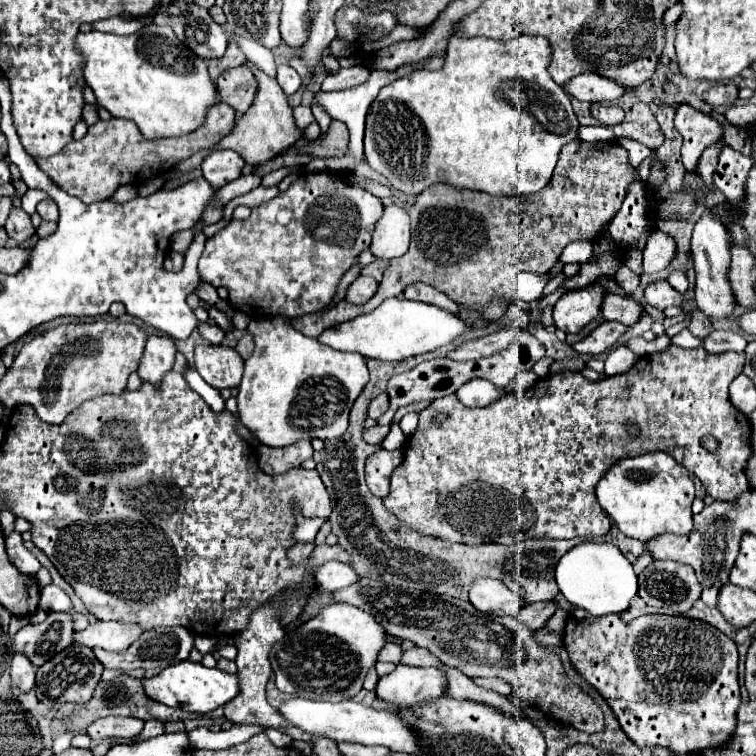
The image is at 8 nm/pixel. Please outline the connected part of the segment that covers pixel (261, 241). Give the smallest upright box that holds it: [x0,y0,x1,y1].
[199,173,383,319]

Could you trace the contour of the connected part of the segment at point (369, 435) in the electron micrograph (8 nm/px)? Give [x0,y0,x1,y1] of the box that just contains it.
[363,425,389,445]

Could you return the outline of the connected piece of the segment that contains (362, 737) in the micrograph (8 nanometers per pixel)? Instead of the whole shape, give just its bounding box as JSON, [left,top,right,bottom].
[279,699,419,753]

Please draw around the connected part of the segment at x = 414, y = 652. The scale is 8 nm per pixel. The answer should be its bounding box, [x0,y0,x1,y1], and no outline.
[401,647,439,667]

